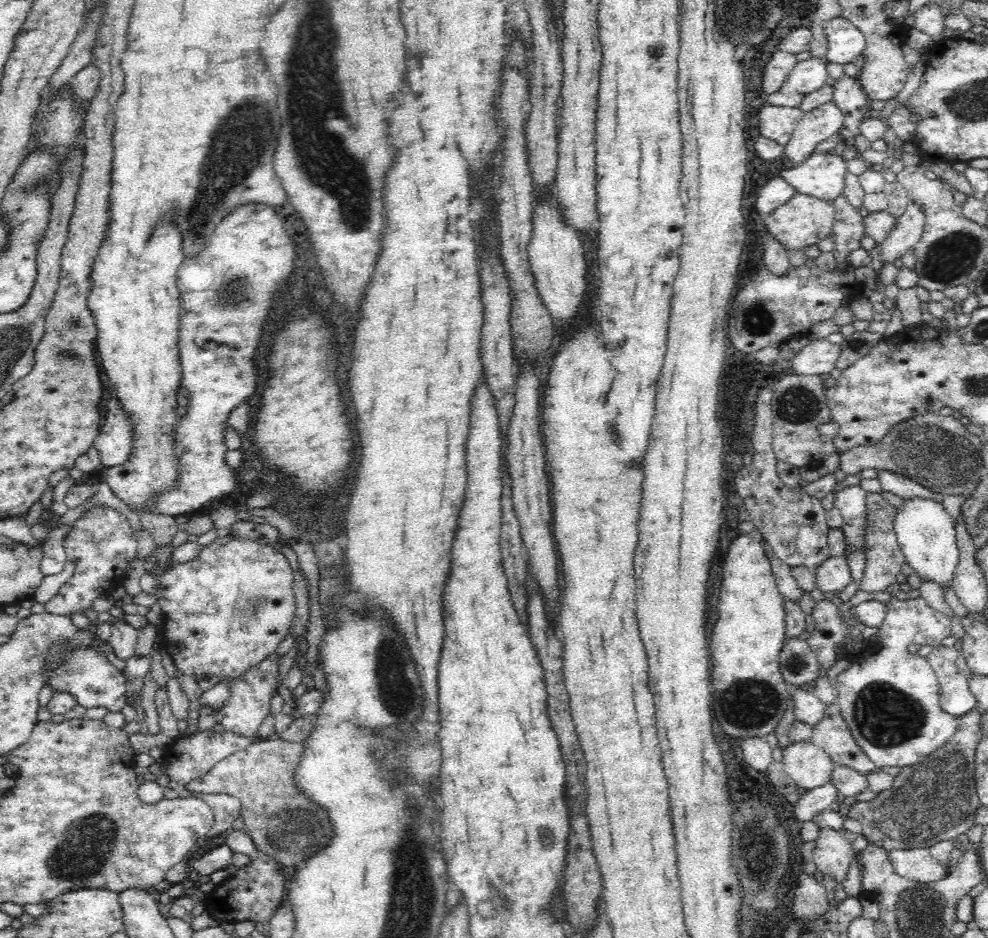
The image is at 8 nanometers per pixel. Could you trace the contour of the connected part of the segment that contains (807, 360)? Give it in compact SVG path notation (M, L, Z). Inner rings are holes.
M826 339L811 340L790 360L796 374L804 376L828 374L836 366L842 348Z

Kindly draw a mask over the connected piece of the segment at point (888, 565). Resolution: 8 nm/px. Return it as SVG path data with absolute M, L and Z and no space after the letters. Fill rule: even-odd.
M868 493L865 502L865 554L866 568L859 586L864 592L884 592L896 583L896 576L901 573L901 566L906 564L904 554L895 534L895 518L899 513L896 505L889 504L882 493Z

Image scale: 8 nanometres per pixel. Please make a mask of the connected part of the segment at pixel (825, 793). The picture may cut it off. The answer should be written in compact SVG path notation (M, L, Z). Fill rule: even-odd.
M831 782L806 791L793 804L792 818L802 823L810 821L819 812L830 809L830 804L836 800L838 794L837 788Z

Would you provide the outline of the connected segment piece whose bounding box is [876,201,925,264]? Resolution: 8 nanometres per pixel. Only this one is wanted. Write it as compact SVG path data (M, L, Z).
M911 201L907 210L897 218L893 231L877 247L876 253L879 259L888 264L912 249L922 236L924 219L922 209Z

